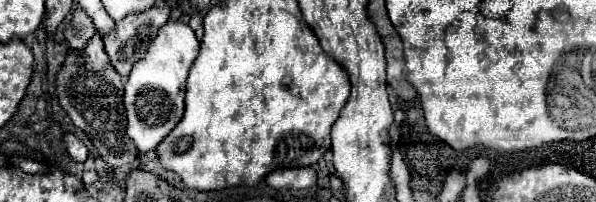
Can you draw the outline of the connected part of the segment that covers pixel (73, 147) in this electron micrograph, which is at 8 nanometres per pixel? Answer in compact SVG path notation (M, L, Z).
M73 133L63 135L63 143L69 156L76 162L84 163L89 152L83 142Z

